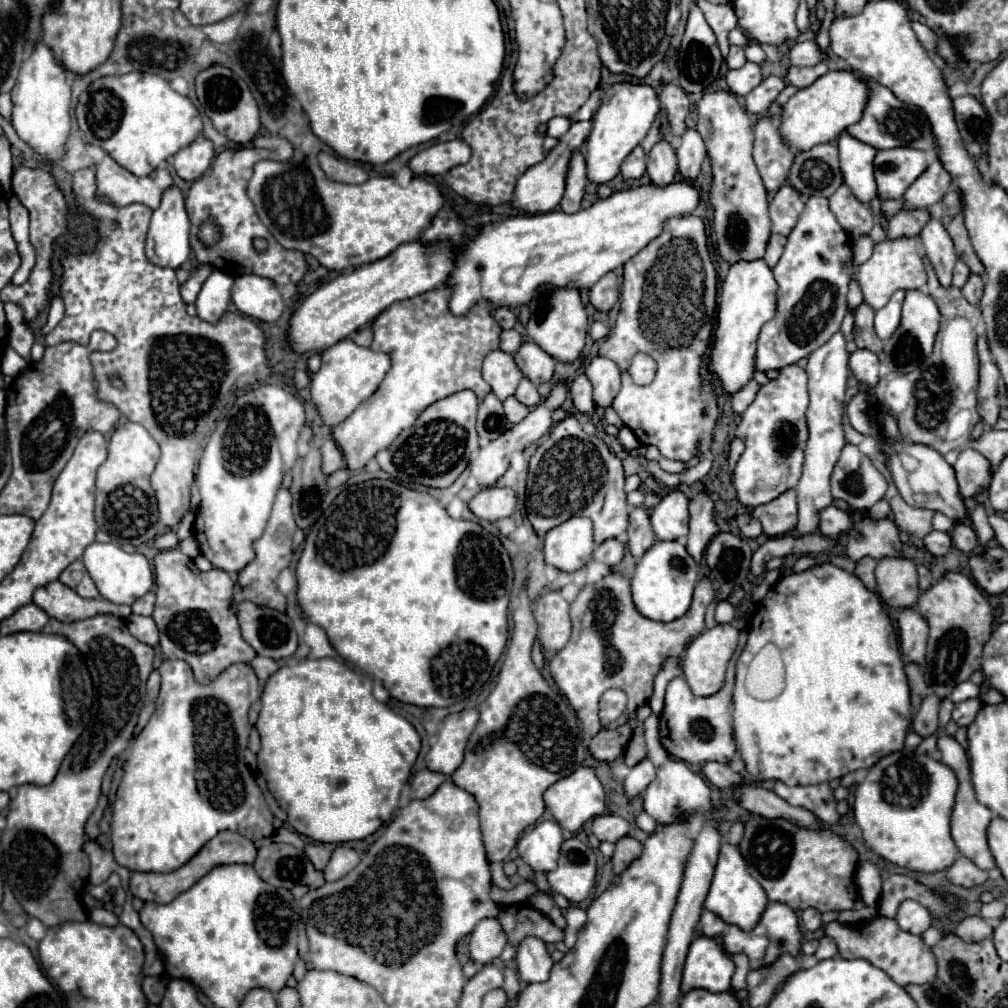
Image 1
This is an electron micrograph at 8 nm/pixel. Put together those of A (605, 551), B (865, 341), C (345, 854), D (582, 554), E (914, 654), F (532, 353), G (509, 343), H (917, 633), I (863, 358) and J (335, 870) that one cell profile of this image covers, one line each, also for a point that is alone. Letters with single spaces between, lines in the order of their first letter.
A
B
C J
D
E H
F
G
I

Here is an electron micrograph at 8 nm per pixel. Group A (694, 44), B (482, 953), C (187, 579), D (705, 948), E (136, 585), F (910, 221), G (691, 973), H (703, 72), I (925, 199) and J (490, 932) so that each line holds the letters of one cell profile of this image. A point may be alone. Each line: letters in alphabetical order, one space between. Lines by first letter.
A H
B J
C
D G
E
F
I

